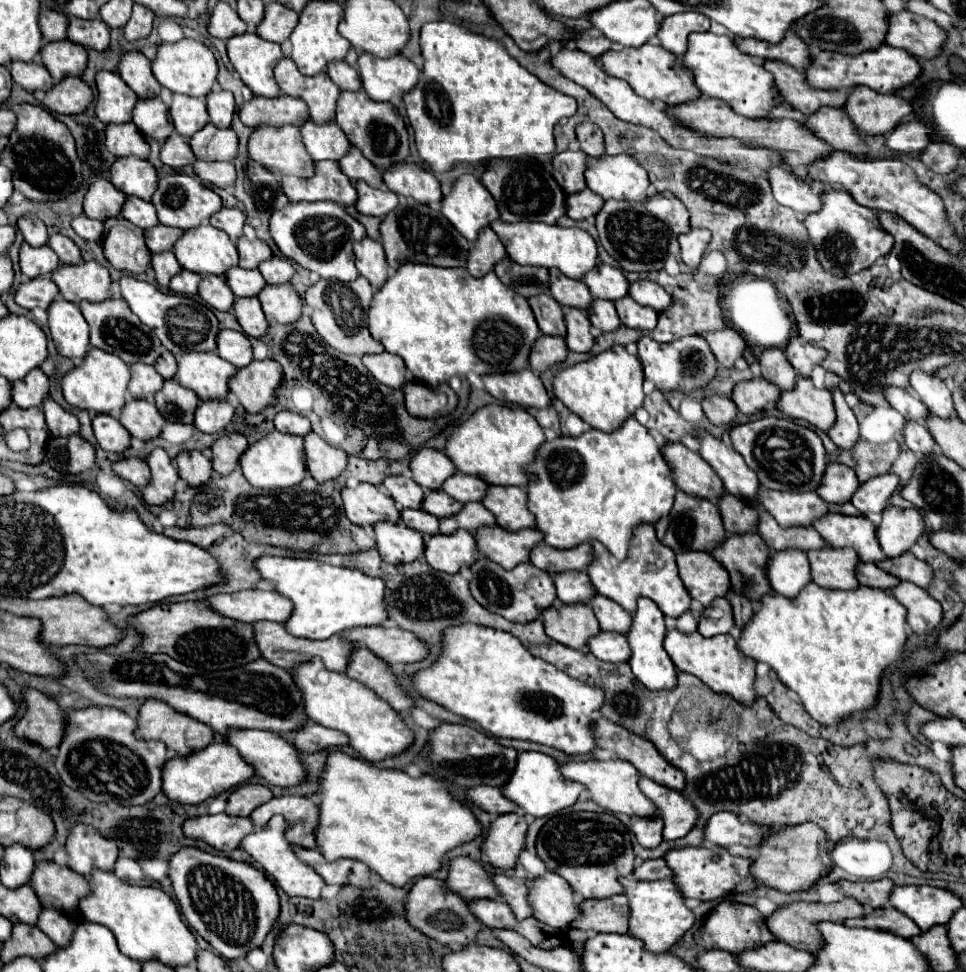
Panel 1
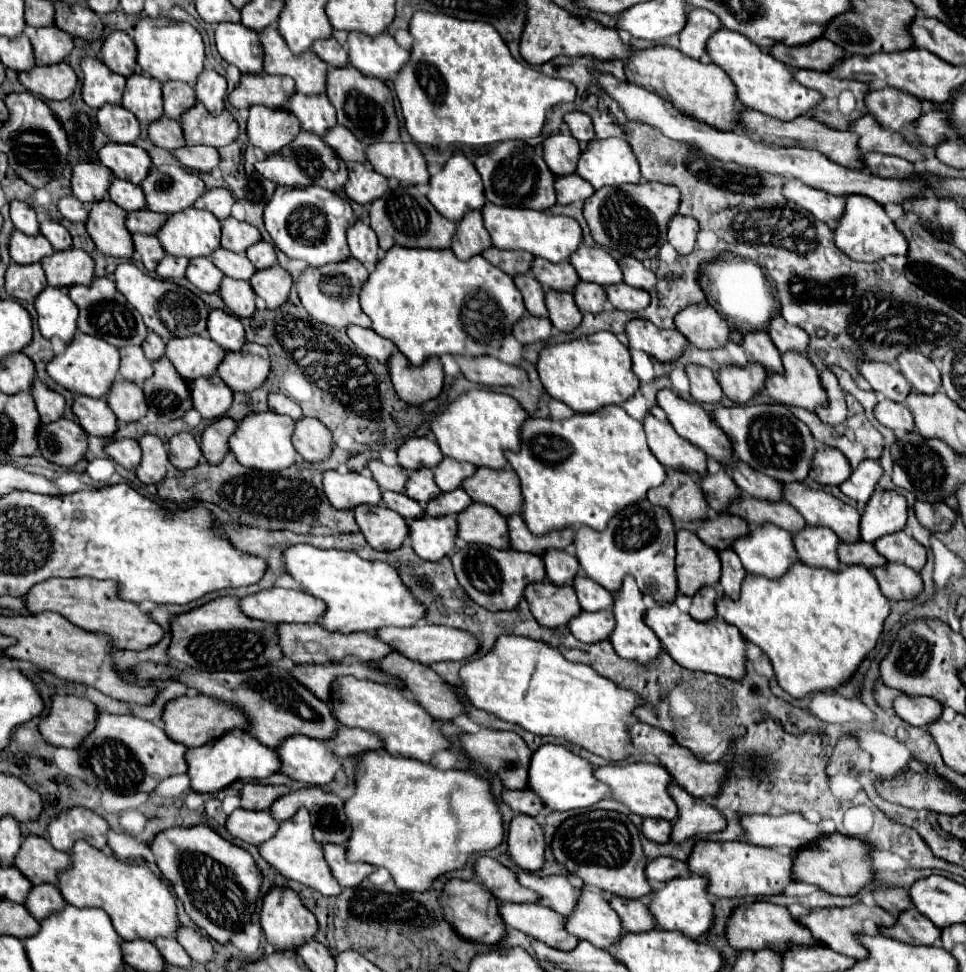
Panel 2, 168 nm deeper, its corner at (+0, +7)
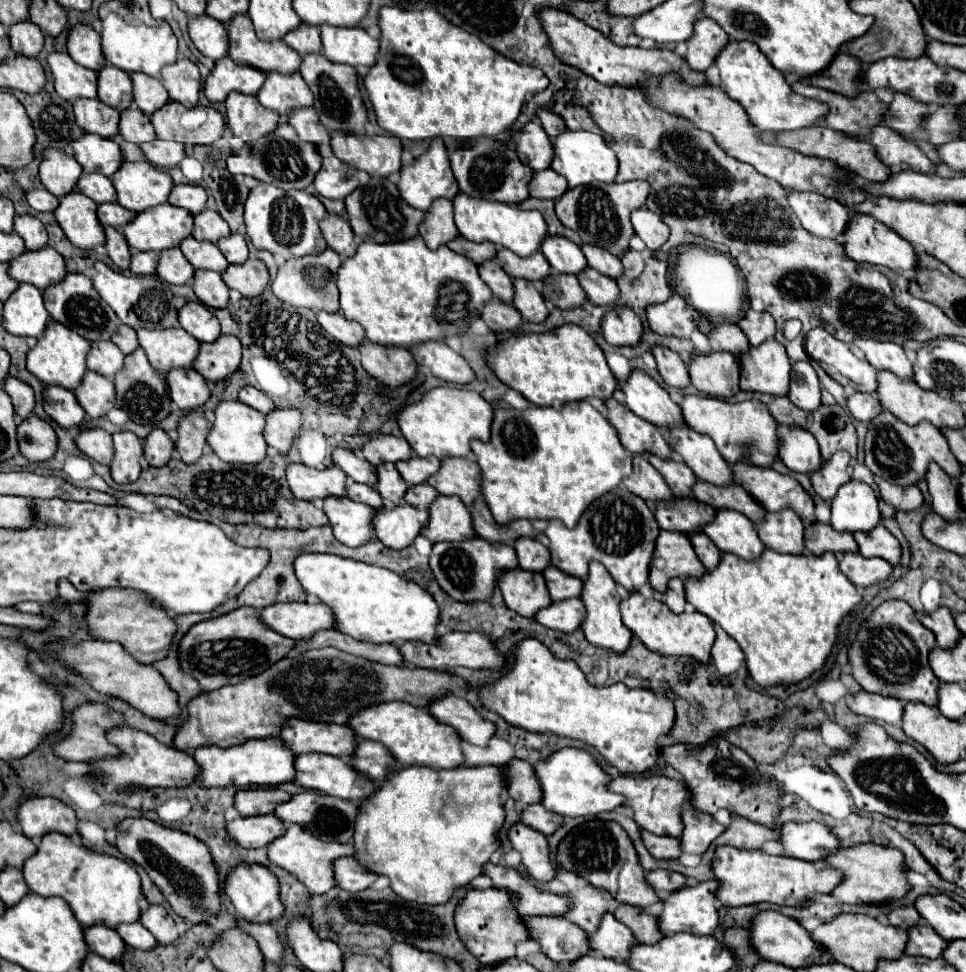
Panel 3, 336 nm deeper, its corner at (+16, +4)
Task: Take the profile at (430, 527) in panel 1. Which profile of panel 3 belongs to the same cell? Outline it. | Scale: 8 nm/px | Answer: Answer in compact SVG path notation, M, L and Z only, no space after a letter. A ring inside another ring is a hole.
M350 482L350 484L348 484L348 494L346 494L346 496L352 498L354 502L362 502L362 504L366 504L366 506L372 506L374 510L384 508L384 502L380 500L380 494L378 494L374 488L366 486L366 484Z

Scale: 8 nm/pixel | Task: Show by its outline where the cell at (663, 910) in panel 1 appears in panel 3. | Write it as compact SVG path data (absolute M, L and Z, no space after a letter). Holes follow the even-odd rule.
M708 880L672 892L672 896L662 900L664 910L658 916L660 932L690 932L700 936L712 934L718 924L718 910L714 898L716 888L718 882Z

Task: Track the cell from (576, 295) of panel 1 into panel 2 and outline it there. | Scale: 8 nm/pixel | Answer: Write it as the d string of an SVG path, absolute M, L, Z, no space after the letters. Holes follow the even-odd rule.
M534 257L532 261L532 275L536 281L542 285L556 289L556 291L572 291L576 283L580 281L576 269L570 265L570 261L560 261L560 263L550 263L540 257Z

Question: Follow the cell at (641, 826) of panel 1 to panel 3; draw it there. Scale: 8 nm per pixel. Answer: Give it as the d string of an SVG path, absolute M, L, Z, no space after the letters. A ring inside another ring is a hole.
M642 830L642 840L654 858L678 858L680 856L680 840L678 838L656 836L648 830Z

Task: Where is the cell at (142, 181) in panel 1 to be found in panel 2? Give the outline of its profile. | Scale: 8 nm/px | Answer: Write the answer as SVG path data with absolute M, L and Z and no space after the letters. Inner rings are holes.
M108 143L98 151L100 163L104 163L116 177L132 181L140 185L148 175L152 165L150 155L136 147L136 145L122 145L122 143Z

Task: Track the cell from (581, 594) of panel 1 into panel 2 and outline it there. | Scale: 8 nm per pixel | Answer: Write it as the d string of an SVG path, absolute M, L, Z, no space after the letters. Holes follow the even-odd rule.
M548 549L548 553L544 553L542 559L546 565L546 577L556 585L570 583L580 567L576 555L566 549Z

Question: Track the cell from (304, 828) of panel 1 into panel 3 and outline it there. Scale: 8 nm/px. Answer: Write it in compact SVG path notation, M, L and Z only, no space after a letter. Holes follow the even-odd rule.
M300 792L300 794L294 794L288 802L278 804L274 814L284 822L284 826L300 824L304 830L312 832L314 836L318 836L326 842L346 844L352 838L352 824L354 824L356 810L358 810L358 806L354 802L348 802L342 798L332 798L332 796L320 794L320 792Z

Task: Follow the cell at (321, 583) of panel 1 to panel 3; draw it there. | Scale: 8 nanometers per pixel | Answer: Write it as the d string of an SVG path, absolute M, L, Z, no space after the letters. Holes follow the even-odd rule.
M300 554L294 560L294 574L298 578L298 582L302 584L304 592L310 596L316 596L320 602L328 604L332 608L332 614L336 616L336 628L338 632L344 632L348 636L356 636L356 640L372 640L376 644L394 644L394 642L406 642L406 640L424 640L424 642L432 642L436 640L434 628L438 624L438 606L434 602L434 598L418 588L418 584L414 582L406 582L402 580L398 574L394 574L392 570L380 568L380 566L372 566L366 562L358 562L358 560L348 560L342 556L334 556L334 554Z

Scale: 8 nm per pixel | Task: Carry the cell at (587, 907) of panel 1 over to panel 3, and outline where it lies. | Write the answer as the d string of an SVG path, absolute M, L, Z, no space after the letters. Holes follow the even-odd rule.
M620 904L614 912L614 918L620 920L622 924L626 924L634 938L642 944L656 944L664 934L658 930L656 924L656 916L648 914L644 908L636 908L636 906L626 906Z

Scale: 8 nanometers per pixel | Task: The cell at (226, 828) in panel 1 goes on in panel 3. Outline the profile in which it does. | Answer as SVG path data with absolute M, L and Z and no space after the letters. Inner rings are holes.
M248 816L248 818L236 818L226 822L228 836L240 844L242 848L262 848L270 844L274 838L282 836L284 824L274 816Z

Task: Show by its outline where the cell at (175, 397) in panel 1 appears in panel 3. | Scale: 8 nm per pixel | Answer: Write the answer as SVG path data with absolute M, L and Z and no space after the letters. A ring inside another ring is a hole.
M138 348L132 356L126 356L124 370L116 374L114 384L116 384L116 406L122 408L130 416L132 422L154 426L154 424L162 422L170 414L172 400L168 396L166 382L150 366L150 362L146 358L146 352L142 348Z

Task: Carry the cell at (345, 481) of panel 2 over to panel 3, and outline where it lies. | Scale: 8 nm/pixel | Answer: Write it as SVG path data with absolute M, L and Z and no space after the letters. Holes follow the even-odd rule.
M290 464L286 468L286 478L290 490L296 498L312 502L314 498L328 498L328 496L346 496L346 476L340 468L326 468L316 470L304 464Z

